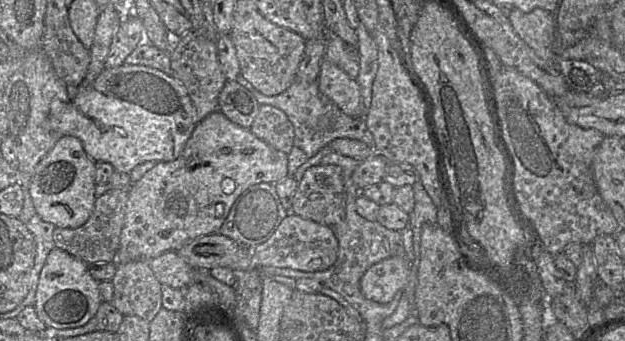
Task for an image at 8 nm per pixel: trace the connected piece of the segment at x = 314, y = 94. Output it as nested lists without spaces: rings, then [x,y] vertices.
[[[241,73],[237,81],[252,92],[260,105],[271,105],[285,112],[294,126],[294,146],[303,150],[308,158],[315,156],[323,147],[337,138],[359,140],[373,146],[372,135],[366,127],[364,118],[354,118],[340,111],[322,96],[317,82],[308,84],[299,82],[295,78],[291,86],[284,92],[266,96],[257,91]]]

